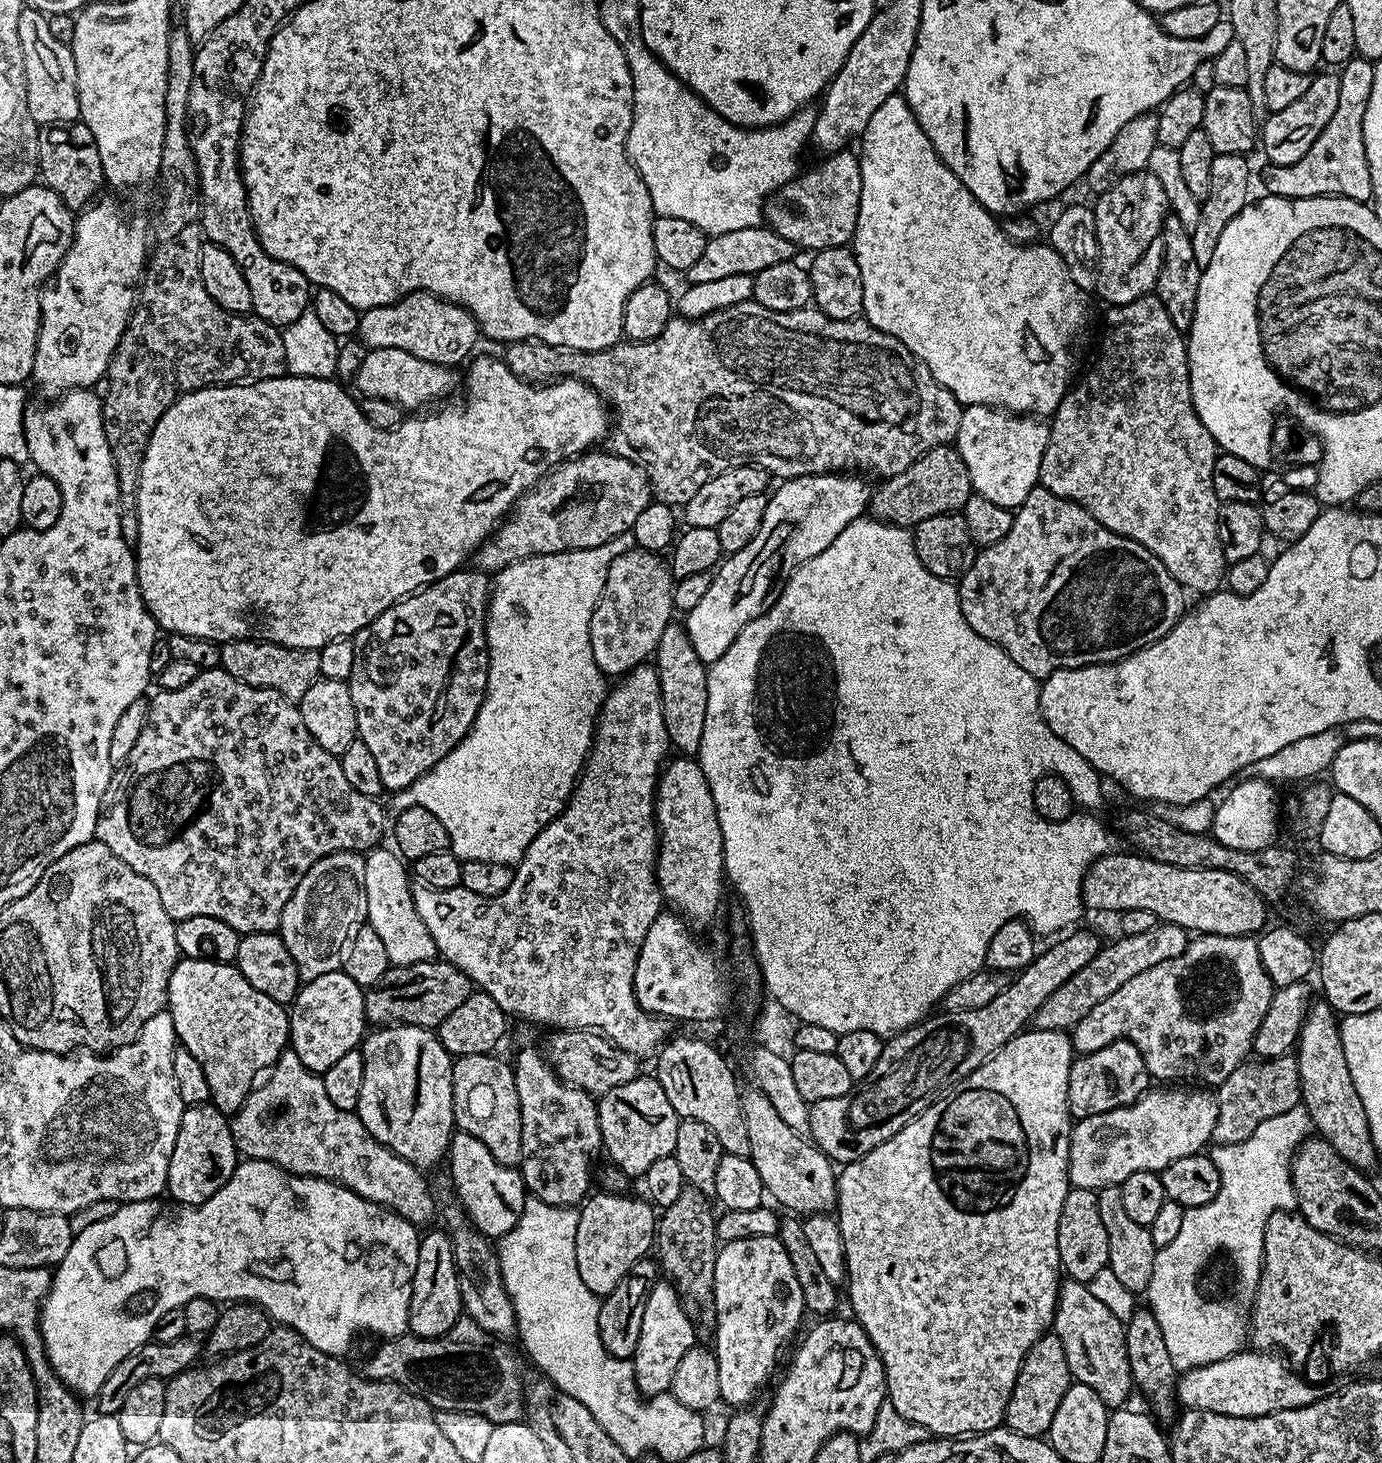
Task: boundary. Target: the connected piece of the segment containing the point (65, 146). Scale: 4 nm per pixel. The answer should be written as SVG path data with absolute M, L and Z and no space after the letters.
M73 122L63 126L44 126L40 128L38 138L39 179L45 188L54 190L67 208L83 210L97 199L99 188L105 187L102 162L90 134L90 126L82 122Z

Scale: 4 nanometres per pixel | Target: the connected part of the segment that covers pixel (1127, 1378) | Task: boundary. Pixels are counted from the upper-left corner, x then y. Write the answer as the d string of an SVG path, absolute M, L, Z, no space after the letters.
M1067 1278L1060 1281L1060 1293L1056 1298L1054 1331L1066 1350L1066 1362L1070 1362L1073 1381L1090 1386L1109 1410L1119 1409L1134 1392L1130 1374L1130 1362L1126 1358L1124 1341L1125 1321L1114 1318L1103 1302L1090 1294L1087 1284Z

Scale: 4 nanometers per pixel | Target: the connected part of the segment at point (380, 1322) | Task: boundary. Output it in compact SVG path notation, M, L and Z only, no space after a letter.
M241 1159L237 1163L232 1177L206 1202L195 1206L185 1206L175 1202L163 1204L163 1199L130 1200L121 1203L120 1209L110 1218L102 1218L102 1222L94 1222L94 1226L86 1226L86 1230L75 1233L70 1250L66 1250L66 1258L55 1265L52 1272L52 1285L48 1297L40 1308L40 1333L44 1339L44 1349L52 1369L58 1378L81 1398L95 1398L100 1395L102 1382L136 1348L153 1339L152 1331L162 1314L175 1308L183 1308L186 1302L194 1298L206 1298L217 1302L247 1302L261 1308L277 1325L293 1328L310 1346L322 1350L331 1356L343 1357L344 1351L352 1344L356 1331L377 1332L380 1338L403 1336L408 1332L408 1311L410 1310L410 1294L414 1270L418 1266L418 1250L421 1233L417 1225L406 1222L390 1209L370 1202L341 1184L335 1184L313 1176L295 1176L292 1172L278 1167L265 1160Z

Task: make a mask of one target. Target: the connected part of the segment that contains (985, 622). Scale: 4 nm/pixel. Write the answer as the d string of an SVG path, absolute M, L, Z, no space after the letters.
M1039 486L1030 490L1030 494L1026 494L1026 502L1022 502L1020 507L1015 509L1006 538L994 542L994 546L986 546L977 551L974 566L970 566L970 570L966 570L966 574L958 581L958 591L962 614L966 622L970 622L970 630L994 642L1003 652L1010 654L1010 658L1018 662L1018 666L1022 666L1026 674L1037 678L1043 678L1063 668L1085 668L1091 664L1111 664L1114 660L1122 660L1125 656L1134 654L1139 648L1149 648L1154 642L1161 640L1186 612L1186 589L1176 581L1174 574L1170 574L1170 570L1166 570L1166 566L1162 566L1158 557L1146 550L1146 546L1134 542L1129 536L1106 530L1106 526L1102 526L1102 522L1098 522L1094 514L1090 514L1073 500L1058 498L1050 494L1050 490Z

